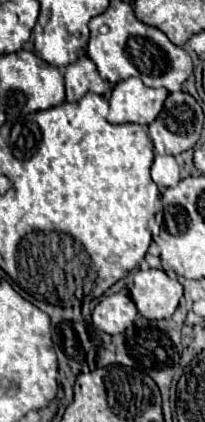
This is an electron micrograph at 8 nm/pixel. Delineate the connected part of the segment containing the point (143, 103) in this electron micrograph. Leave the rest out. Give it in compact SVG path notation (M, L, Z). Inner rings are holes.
M129 77L115 85L109 99L109 115L107 121L113 125L119 123L137 123L151 125L151 121L159 115L163 101L167 99L167 89L147 87L141 79Z

